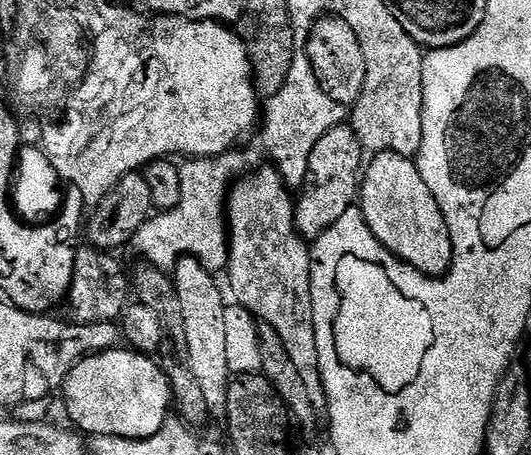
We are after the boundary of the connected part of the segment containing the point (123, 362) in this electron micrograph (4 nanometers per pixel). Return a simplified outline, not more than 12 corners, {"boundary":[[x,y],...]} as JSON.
{"boundary":[[123,346],[64,382],[91,438],[149,438],[173,408],[162,367]]}

